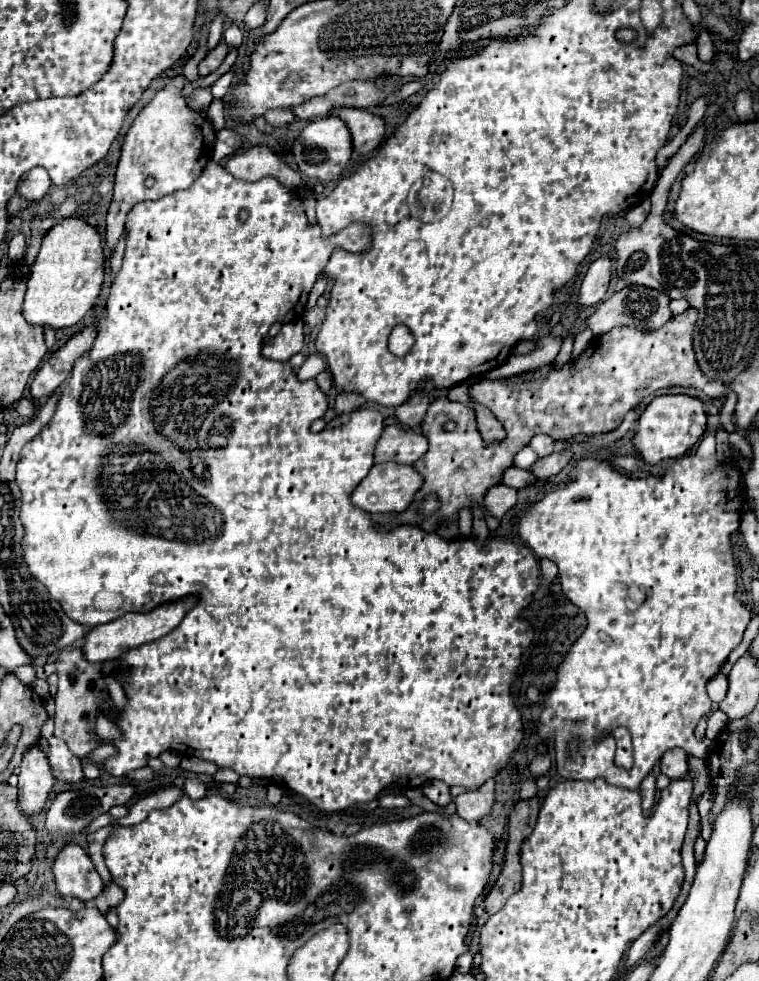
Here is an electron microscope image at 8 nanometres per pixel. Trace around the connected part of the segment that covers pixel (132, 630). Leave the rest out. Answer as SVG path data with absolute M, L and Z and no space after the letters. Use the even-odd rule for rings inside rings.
M185 598L185 600L177 600L177 602L169 602L169 604L163 604L147 614L137 614L137 612L131 612L131 614L125 614L113 622L107 622L107 624L101 624L101 626L95 626L87 632L87 636L83 638L83 656L89 658L89 662L105 662L105 660L115 660L119 658L123 652L131 650L131 648L137 648L141 644L147 644L147 642L153 642L165 634L169 634L175 626L179 626L179 622L183 620L183 616L187 614L187 610L193 606L193 602L197 602L195 598Z

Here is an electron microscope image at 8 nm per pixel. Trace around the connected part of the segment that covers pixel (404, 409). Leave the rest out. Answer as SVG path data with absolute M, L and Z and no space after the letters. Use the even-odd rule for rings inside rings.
M415 392L407 402L403 402L403 406L397 406L397 418L407 428L419 428L429 405L427 392Z

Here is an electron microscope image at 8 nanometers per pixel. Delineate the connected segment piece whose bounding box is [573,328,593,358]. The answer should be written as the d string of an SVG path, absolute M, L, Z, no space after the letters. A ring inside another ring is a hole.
M581 330L577 336L575 336L575 348L573 348L573 358L577 358L583 350L585 350L585 346L589 344L589 340L593 338L593 334L591 334L591 330Z

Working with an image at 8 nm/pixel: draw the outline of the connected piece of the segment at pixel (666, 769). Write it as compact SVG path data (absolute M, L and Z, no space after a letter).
M671 748L661 758L661 772L667 774L671 780L687 776L687 754L685 750Z

